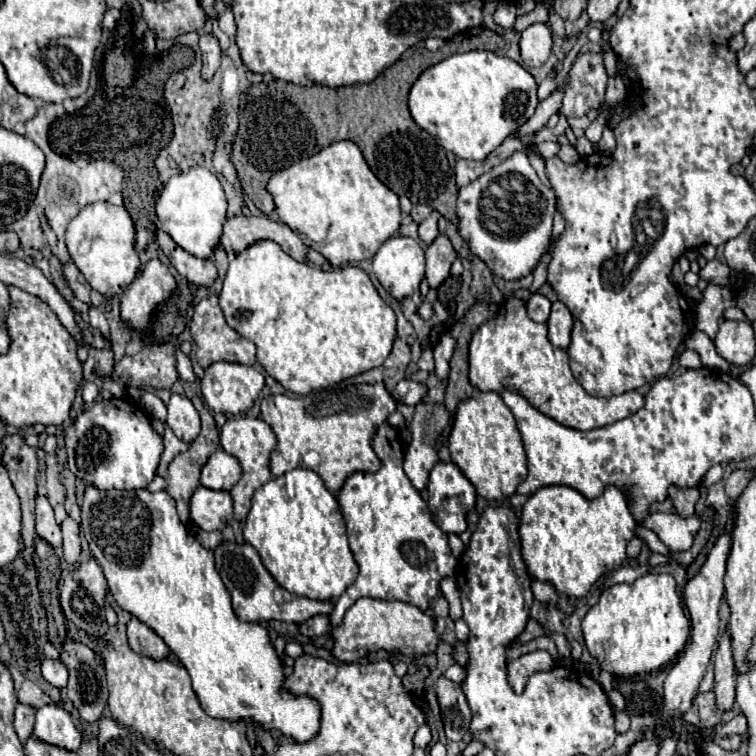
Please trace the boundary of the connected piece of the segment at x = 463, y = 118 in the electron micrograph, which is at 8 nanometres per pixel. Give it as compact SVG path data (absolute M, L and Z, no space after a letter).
M486 50L452 54L420 74L408 100L412 118L458 158L484 160L536 110L534 76L508 56Z

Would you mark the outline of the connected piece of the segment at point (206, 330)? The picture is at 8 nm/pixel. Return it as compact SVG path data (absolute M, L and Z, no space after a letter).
M214 292L196 304L194 316L190 322L190 334L192 334L192 340L196 342L196 358L198 358L198 364L202 368L208 368L212 362L218 362L218 360L238 362L238 364L248 364L248 366L252 366L256 362L254 344L244 340L236 330L232 330L226 324L222 308L218 304L218 294L214 294Z

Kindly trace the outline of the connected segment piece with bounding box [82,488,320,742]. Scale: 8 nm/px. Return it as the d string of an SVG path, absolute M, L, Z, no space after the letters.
M88 488L86 490L86 496L84 496L84 502L82 502L82 530L84 530L84 536L90 544L90 552L92 556L96 558L96 562L100 564L100 568L104 570L106 574L106 580L108 580L108 588L110 588L110 594L114 596L116 604L130 612L132 616L136 616L140 622L148 624L166 644L168 648L178 656L178 660L184 664L184 668L188 670L190 678L192 678L192 688L200 700L200 706L204 708L204 712L212 718L220 718L220 720L228 720L228 722L238 722L238 720L244 720L248 724L256 724L260 726L262 730L266 732L276 732L278 736L286 736L290 740L296 740L296 742L308 742L312 740L312 736L316 736L316 732L320 730L320 704L316 698L312 696L294 696L292 692L288 692L284 688L284 670L282 670L282 662L280 662L280 656L278 652L274 650L272 642L270 642L270 634L264 626L256 624L256 622L242 622L240 618L236 618L236 612L232 608L232 596L230 592L224 588L218 572L216 572L216 566L214 566L214 560L212 560L212 550L206 550L188 530L186 526L182 524L178 512L176 512L176 506L174 506L174 500L172 496L168 496L166 492L146 492L146 490L132 490L132 492L120 492L120 490L98 490L98 488Z

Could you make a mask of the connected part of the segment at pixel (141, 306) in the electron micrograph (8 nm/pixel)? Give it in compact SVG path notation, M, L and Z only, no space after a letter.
M158 258L148 260L142 266L140 276L124 290L120 298L120 316L128 326L146 330L152 320L152 312L162 304L176 288L176 278L170 272L170 266Z

